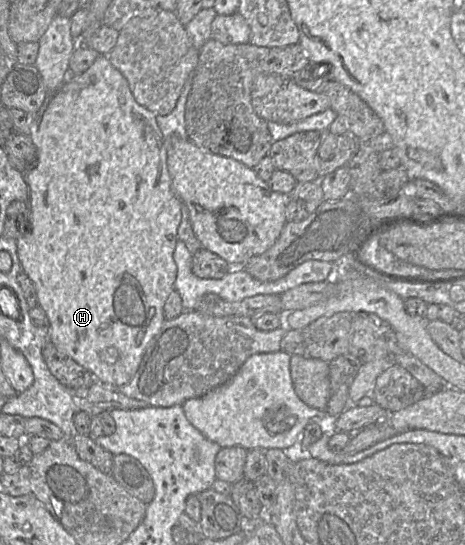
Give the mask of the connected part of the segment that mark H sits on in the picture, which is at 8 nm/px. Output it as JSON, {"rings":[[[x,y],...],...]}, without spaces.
{"rings":[[[100,55],[85,72],[69,75],[59,87],[47,91],[43,104],[33,113],[29,136],[36,146],[36,162],[24,173],[29,188],[30,228],[17,238],[17,254],[22,270],[35,286],[38,306],[49,320],[48,341],[59,352],[86,368],[96,381],[113,387],[122,386],[136,373],[146,347],[165,321],[164,303],[174,289],[177,274],[173,253],[181,221],[181,200],[172,188],[166,139],[157,124],[155,113],[136,102],[127,79],[111,64],[107,55]]]}

